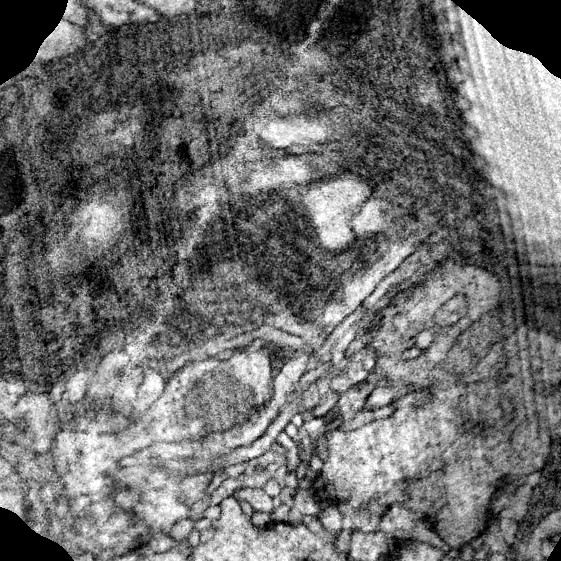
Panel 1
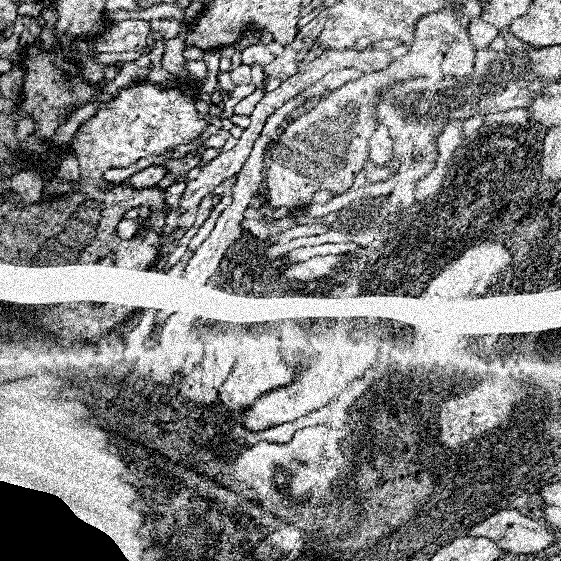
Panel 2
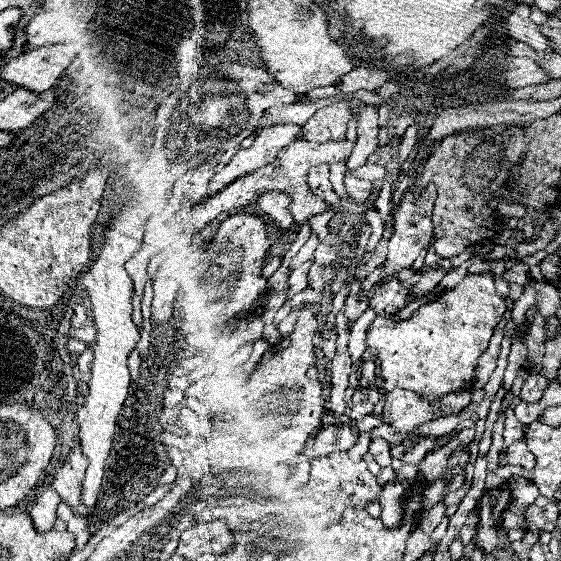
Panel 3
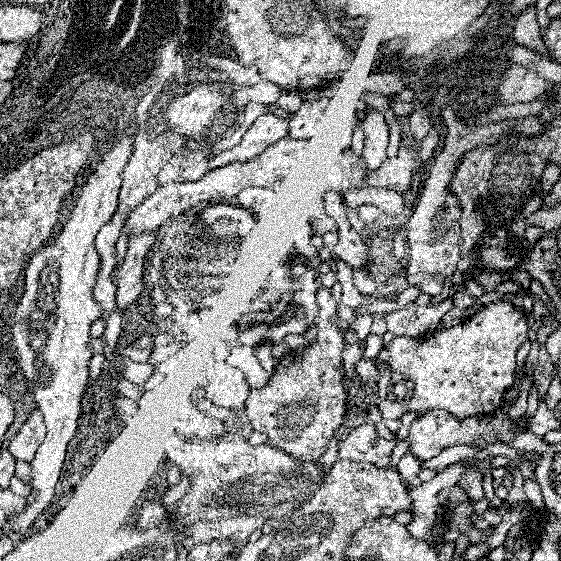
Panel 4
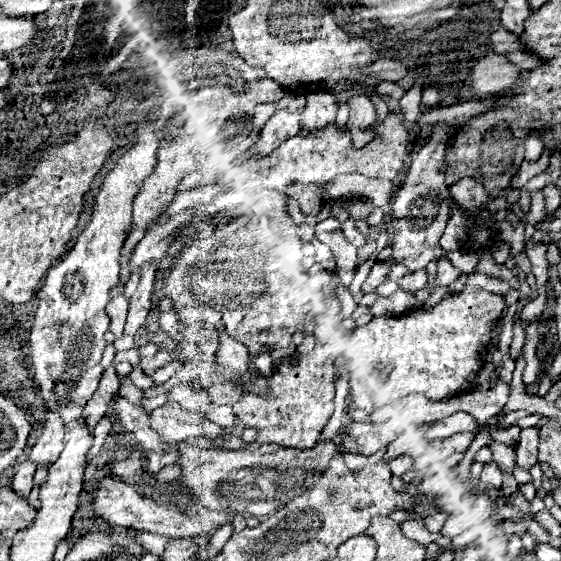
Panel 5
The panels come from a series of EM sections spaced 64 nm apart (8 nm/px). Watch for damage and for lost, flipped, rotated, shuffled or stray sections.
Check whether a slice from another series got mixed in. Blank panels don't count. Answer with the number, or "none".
none

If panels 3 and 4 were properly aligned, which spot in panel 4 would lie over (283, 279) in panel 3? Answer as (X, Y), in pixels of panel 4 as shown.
(301, 291)

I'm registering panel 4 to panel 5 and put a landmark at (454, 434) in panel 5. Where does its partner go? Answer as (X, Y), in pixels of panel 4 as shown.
(482, 453)

